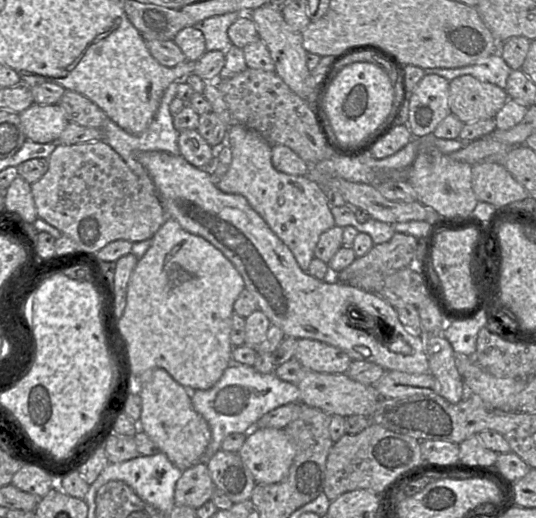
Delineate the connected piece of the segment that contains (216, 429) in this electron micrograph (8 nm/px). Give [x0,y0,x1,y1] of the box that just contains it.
[185,363,300,464]

